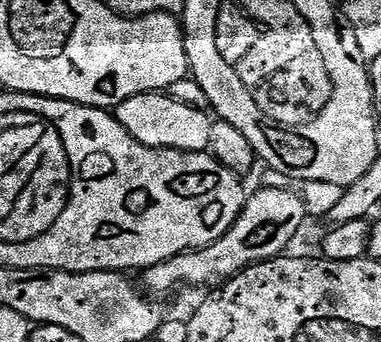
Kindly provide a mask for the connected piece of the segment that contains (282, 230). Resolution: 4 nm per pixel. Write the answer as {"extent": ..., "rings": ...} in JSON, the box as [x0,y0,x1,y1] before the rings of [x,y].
{"extent":[142,186,309,297],"rings":[[[261,186],[259,190],[247,196],[236,223],[218,242],[201,247],[199,251],[175,255],[147,268],[142,275],[143,290],[149,296],[157,297],[156,295],[172,295],[184,286],[216,289],[243,273],[247,267],[264,263],[268,259],[278,259],[285,254],[291,248],[288,246],[295,241],[296,234],[303,229],[304,219],[309,218],[306,205],[288,189]]]}

